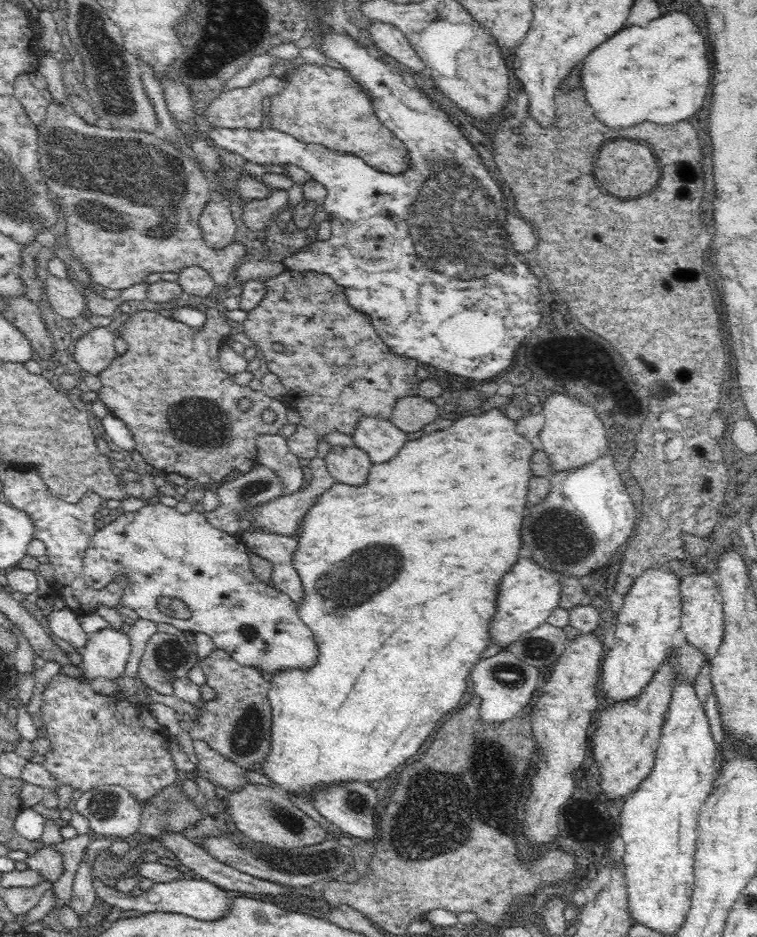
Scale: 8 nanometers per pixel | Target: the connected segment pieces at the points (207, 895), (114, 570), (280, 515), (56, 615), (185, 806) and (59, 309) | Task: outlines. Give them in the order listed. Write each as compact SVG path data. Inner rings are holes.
M182 878L172 882L154 882L152 888L144 891L137 897L124 893L112 894L110 888L106 888L106 886L102 888L100 894L104 896L104 900L106 900L108 905L112 904L112 907L121 908L123 911L136 910L142 913L171 912L192 916L192 918L198 918L198 920L218 920L218 918L224 918L224 914L230 908L228 892L207 880Z
M156 501L137 511L124 512L96 531L90 539L83 558L82 577L90 588L102 590L123 576L127 583L122 592L121 604L137 612L139 618L156 624L170 624L181 633L204 633L210 636L218 649L226 651L240 665L264 668L264 672L282 672L286 669L308 669L318 658L317 644L309 625L298 618L292 599L280 594L280 589L258 582L250 567L248 547L240 537L217 529L208 522L201 509L183 514L176 507L168 507ZM160 597L178 599L192 612L190 619L179 620L166 616L157 606ZM296 660L296 666L284 666Z
M319 456L311 458L310 466L313 478L309 486L305 489L301 488L295 493L284 494L272 501L252 506L252 508L248 508L248 510L245 511L246 516L254 519L259 526L268 528L270 532L295 536L300 531L299 525L304 518L304 516L300 516L300 514L306 514L307 510L311 506L314 506L314 503L318 500L319 496L322 493L325 493L329 488L332 488L332 485L336 484L335 478L330 474L330 471L327 470L326 461L324 458Z
M72 608L56 609L51 612L49 621L52 633L66 643L83 648L88 642L87 633L82 629Z
M178 785L164 789L151 803L142 807L137 832L147 839L164 832L184 831L188 824L198 822L202 816Z
M49 272L45 275L45 296L54 314L64 322L84 315L86 300L81 288L68 278L57 278Z

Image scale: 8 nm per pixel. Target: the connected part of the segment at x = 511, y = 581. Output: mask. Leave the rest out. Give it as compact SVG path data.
M520 560L504 578L498 590L498 612L494 614L494 628L491 644L497 645L502 652L510 648L510 644L517 642L524 634L532 632L538 625L548 624L548 617L552 610L559 607L560 582L556 580L554 571L534 564L532 560Z

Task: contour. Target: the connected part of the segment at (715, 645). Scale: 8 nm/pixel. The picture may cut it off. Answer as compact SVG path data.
M701 570L685 577L679 584L682 596L681 629L688 637L688 643L701 650L706 661L710 662L718 656L718 649L722 646L726 625L724 625L722 596L718 594L717 584L714 584L711 574Z

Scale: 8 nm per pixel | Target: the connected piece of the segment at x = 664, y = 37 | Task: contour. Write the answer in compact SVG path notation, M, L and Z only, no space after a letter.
M680 12L652 20L646 28L630 26L620 30L616 36L598 45L581 65L581 83L586 100L597 119L614 129L633 127L644 121L661 125L688 121L702 108L710 90L710 78L712 72L706 42L698 26Z

